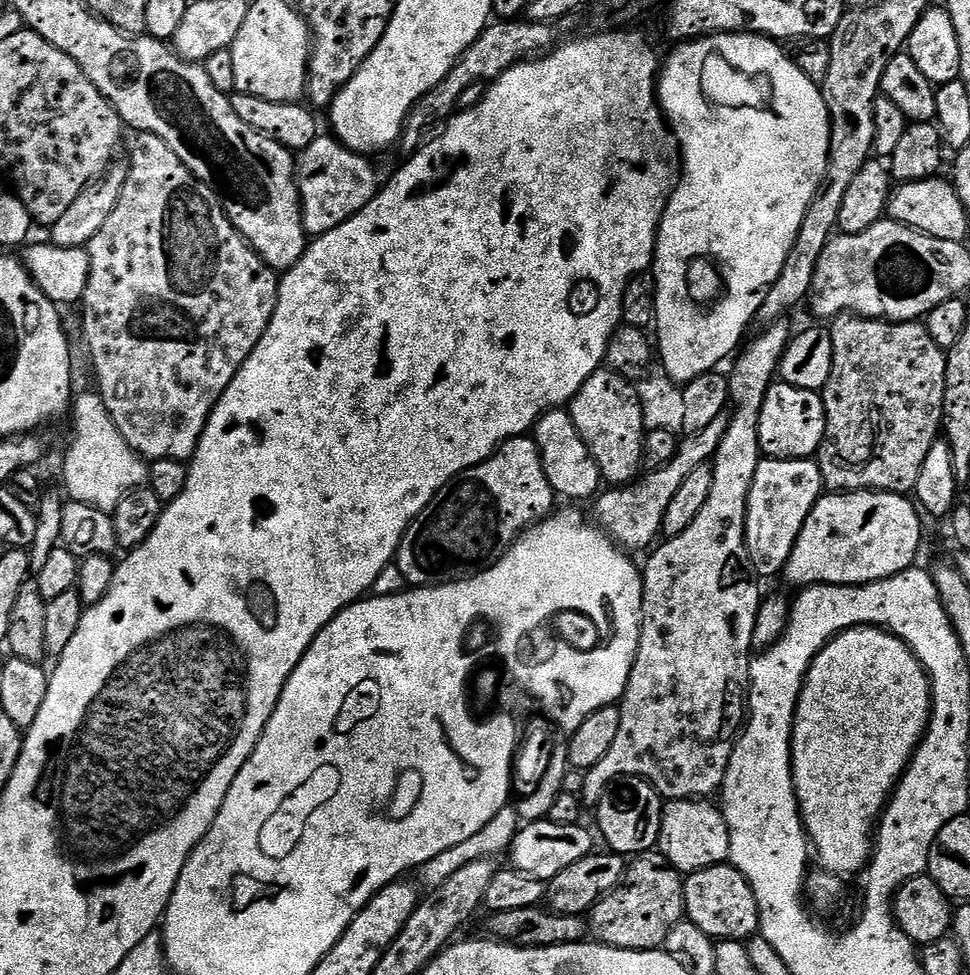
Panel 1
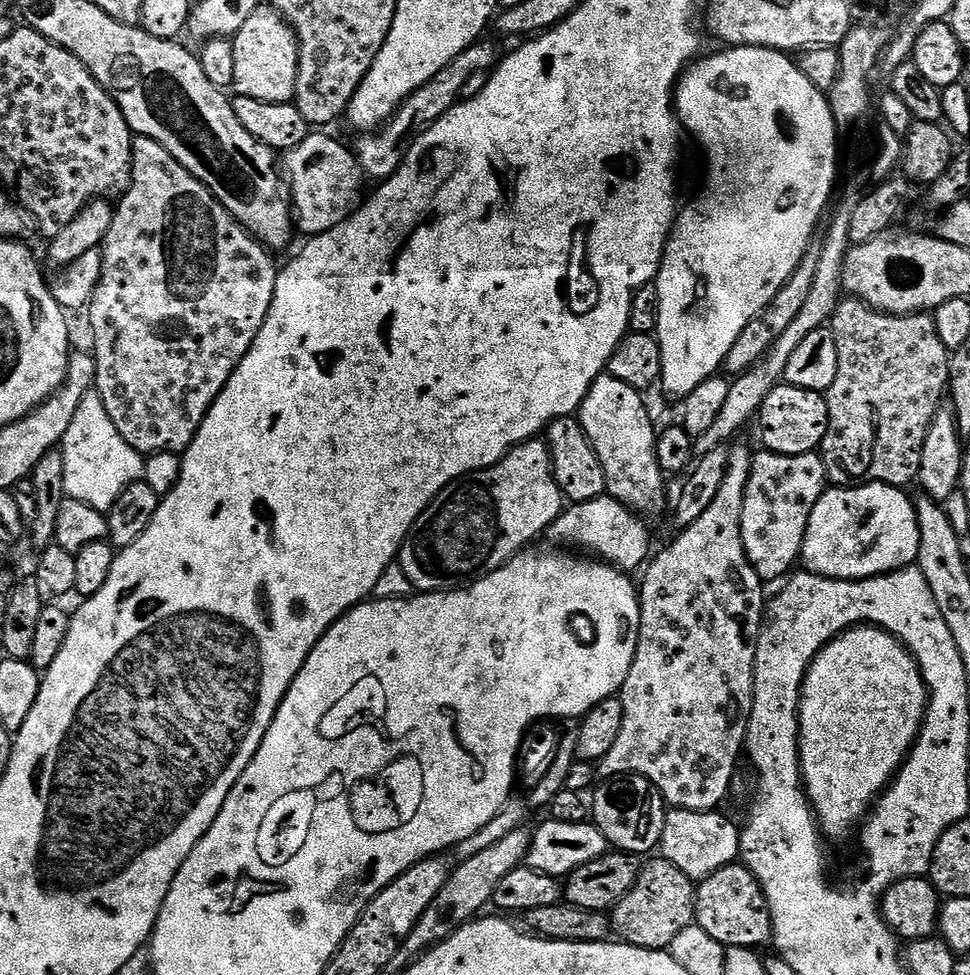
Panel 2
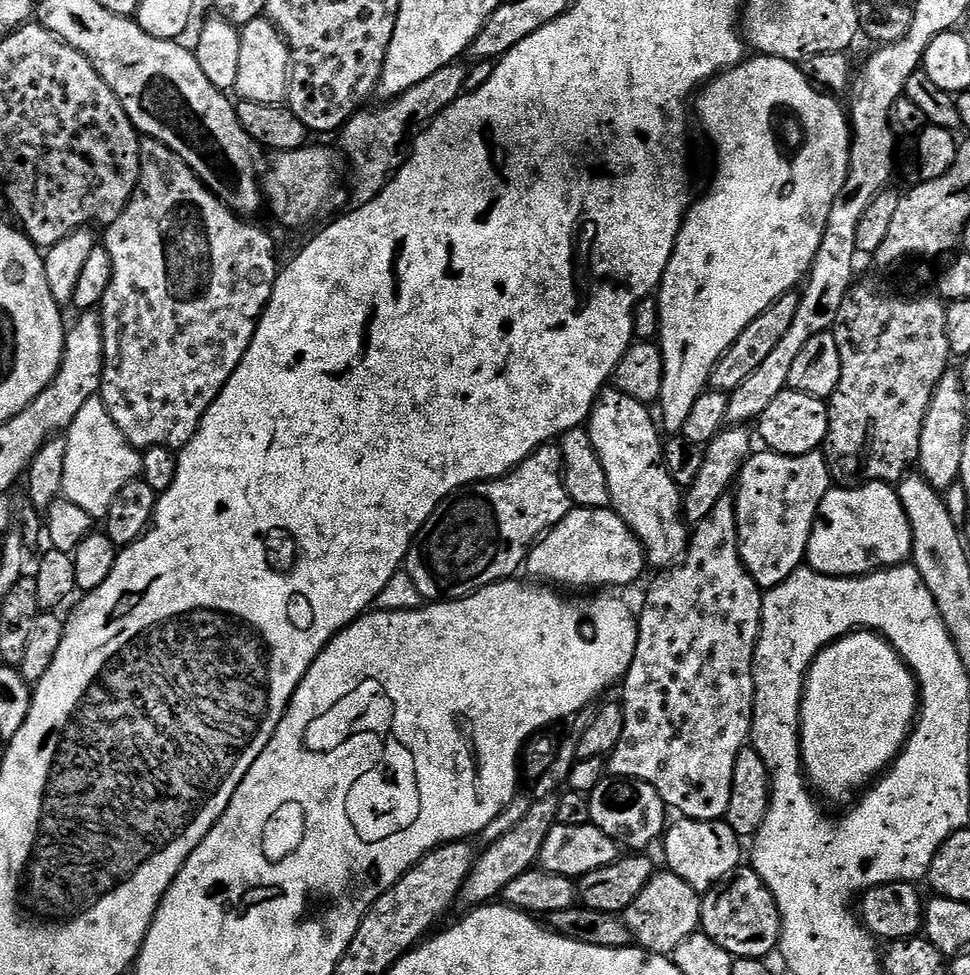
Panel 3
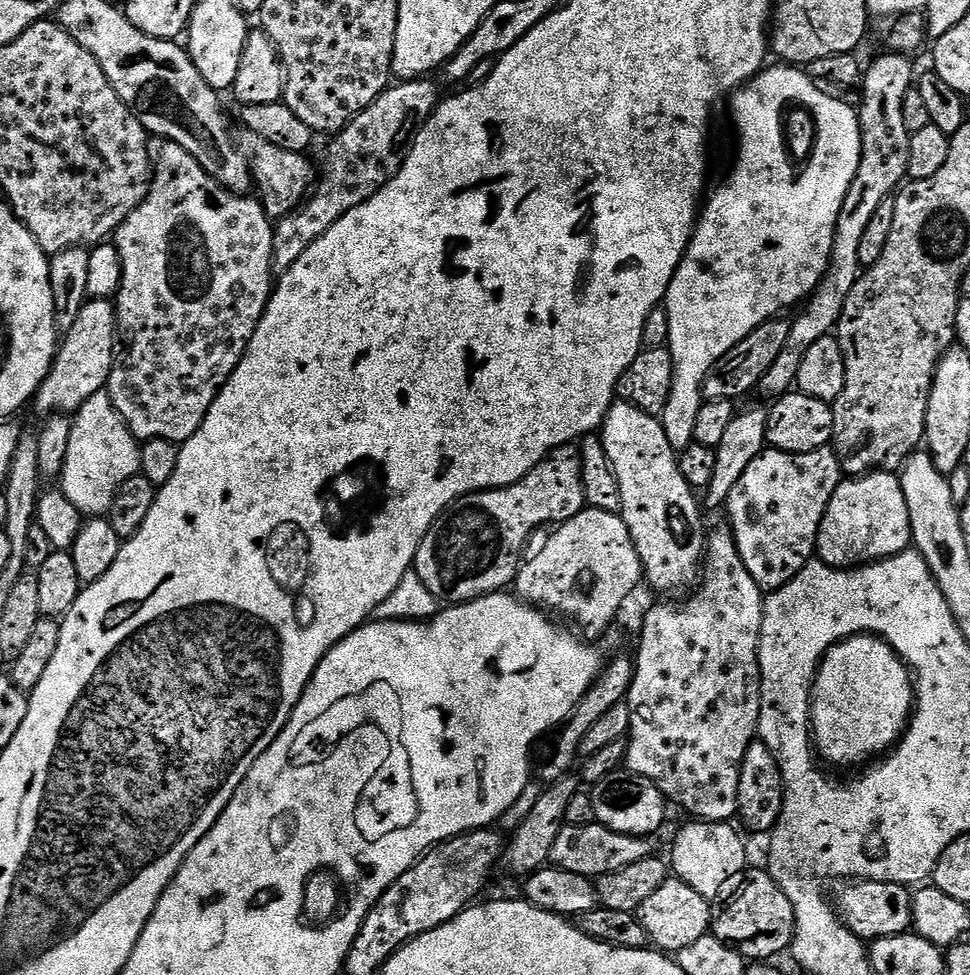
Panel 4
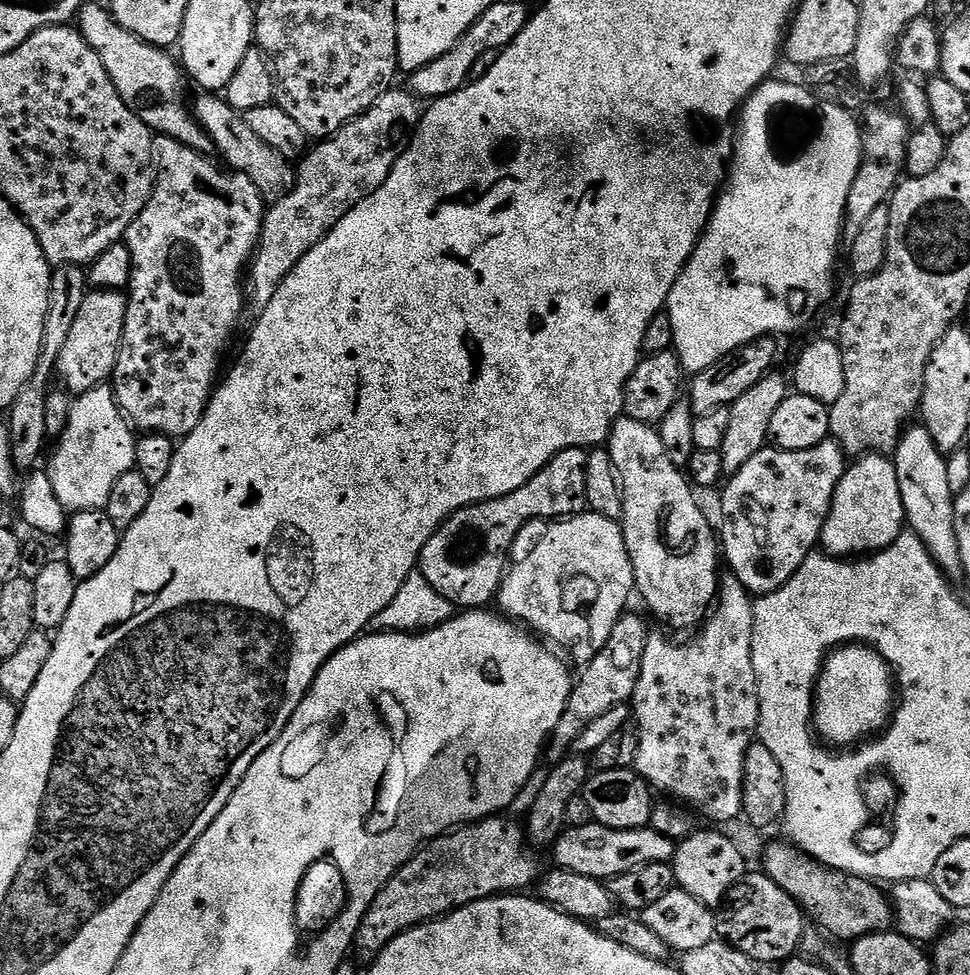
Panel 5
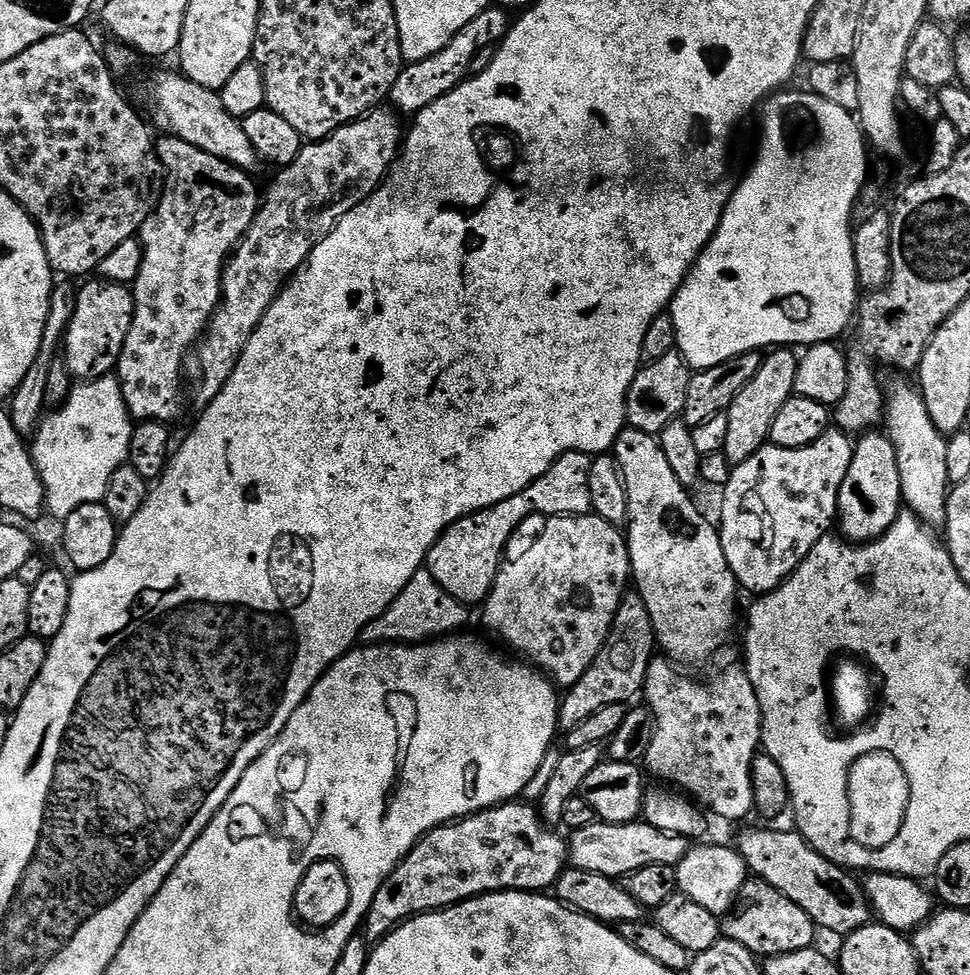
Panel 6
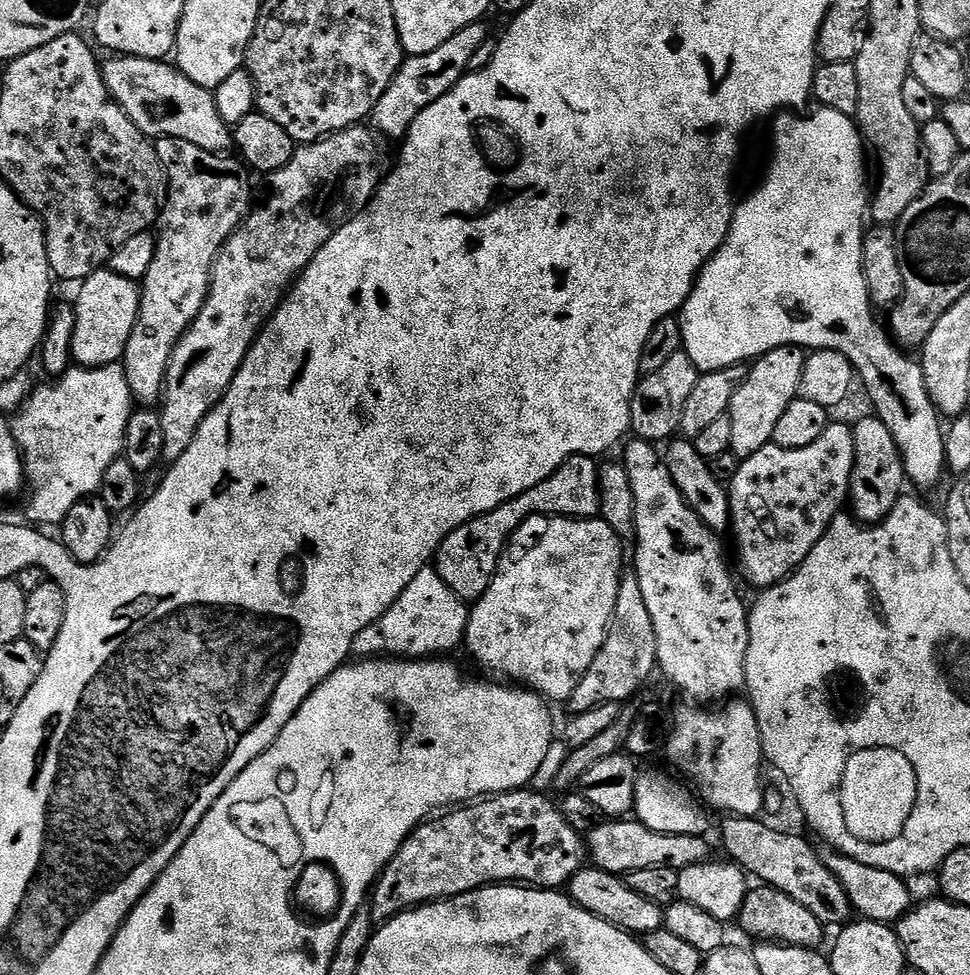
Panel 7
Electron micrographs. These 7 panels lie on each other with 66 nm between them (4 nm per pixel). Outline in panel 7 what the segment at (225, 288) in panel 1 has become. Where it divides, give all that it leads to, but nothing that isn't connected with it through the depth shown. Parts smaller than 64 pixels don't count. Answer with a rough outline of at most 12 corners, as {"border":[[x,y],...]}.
{"border":[[173,136],[154,262],[122,361],[135,403],[168,363],[254,196],[235,155]]}

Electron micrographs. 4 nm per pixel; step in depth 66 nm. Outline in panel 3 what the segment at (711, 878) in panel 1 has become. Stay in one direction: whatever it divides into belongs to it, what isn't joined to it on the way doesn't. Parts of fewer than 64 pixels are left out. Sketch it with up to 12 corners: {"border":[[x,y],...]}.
{"border":[[750,866],[703,893],[700,928],[734,958],[780,946],[779,904]]}

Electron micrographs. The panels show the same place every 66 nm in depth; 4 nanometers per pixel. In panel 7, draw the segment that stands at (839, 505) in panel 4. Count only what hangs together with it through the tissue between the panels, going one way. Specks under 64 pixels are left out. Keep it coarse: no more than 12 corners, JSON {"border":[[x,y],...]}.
{"border":[[869,414],[852,428],[850,512],[879,524],[905,491],[894,433]]}

